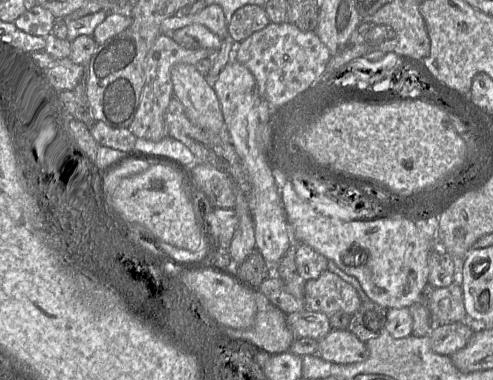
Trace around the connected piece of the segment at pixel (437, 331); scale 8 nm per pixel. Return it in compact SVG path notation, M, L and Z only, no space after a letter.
M463 322L434 325L429 334L431 349L440 355L451 356L464 348L474 331Z

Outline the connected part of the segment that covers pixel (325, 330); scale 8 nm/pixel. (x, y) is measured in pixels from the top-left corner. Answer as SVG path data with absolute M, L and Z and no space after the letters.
M306 308L286 315L286 320L296 338L308 337L319 341L332 330L326 314Z

